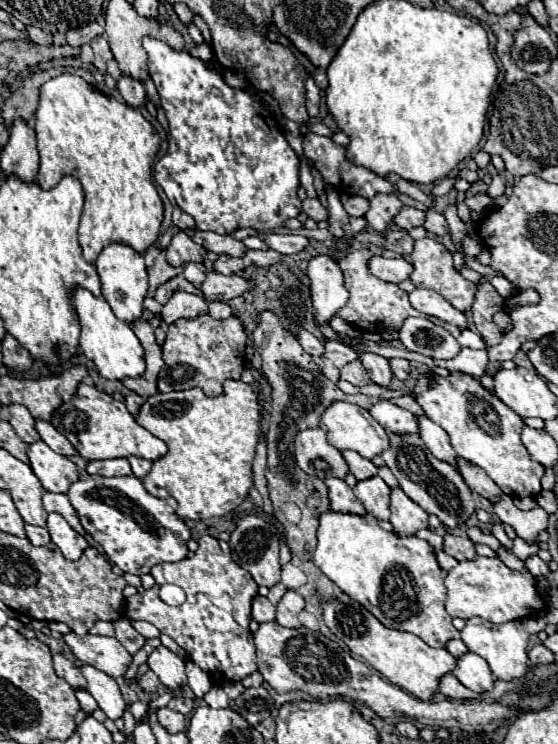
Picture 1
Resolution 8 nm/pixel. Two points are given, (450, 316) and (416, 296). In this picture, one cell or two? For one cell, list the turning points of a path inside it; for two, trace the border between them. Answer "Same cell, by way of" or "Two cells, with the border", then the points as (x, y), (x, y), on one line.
Same cell, by way of (433, 304)

